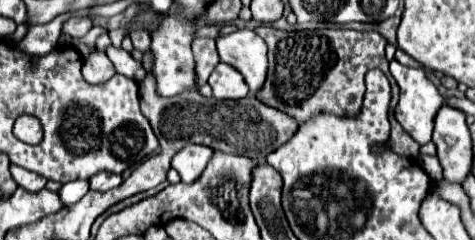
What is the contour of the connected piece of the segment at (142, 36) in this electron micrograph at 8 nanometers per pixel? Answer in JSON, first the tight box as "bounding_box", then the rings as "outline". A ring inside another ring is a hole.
{"bounding_box":[131,30,151,52],"outline":[[[137,30],[131,34],[131,42],[135,46],[135,50],[139,52],[147,52],[149,50],[149,44],[151,44],[151,38],[149,38],[149,32],[145,30]]]}

